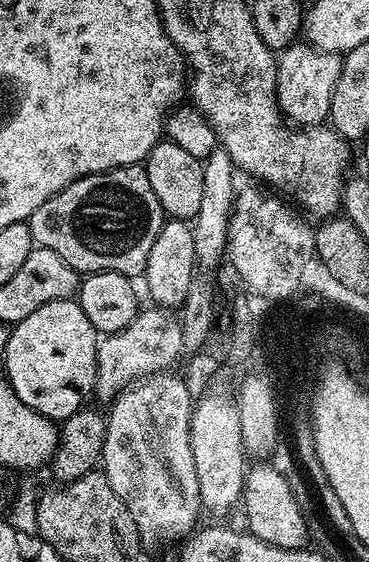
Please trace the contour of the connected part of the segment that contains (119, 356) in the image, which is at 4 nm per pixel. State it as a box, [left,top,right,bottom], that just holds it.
[93,310,183,401]

